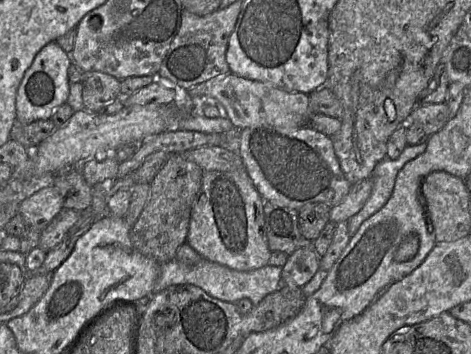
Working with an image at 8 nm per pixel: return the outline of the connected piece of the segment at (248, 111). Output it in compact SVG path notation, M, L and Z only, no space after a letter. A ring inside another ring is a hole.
M230 72L195 85L188 89L188 93L191 97L212 97L218 100L224 107L226 117L238 130L260 126L296 129L309 126L312 115L309 94L287 91L270 83L250 80Z

